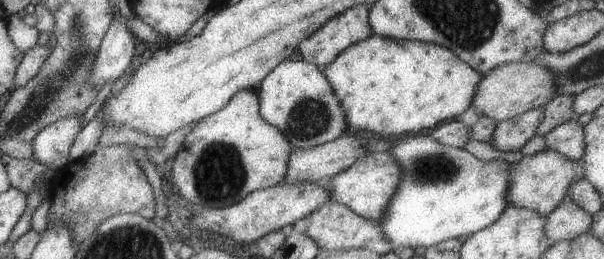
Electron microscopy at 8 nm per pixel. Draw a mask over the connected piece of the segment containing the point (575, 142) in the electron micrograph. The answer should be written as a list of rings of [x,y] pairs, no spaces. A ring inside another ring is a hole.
[[[577,118],[559,124],[542,136],[541,140],[545,148],[571,161],[580,161],[585,151],[584,127],[577,123]]]

